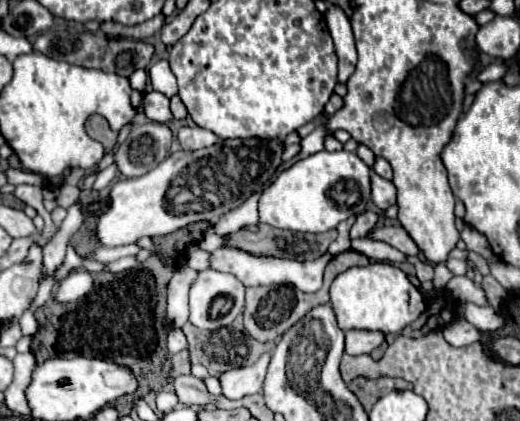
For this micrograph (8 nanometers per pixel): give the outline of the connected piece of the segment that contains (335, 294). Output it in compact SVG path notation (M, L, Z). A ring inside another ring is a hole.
M372 262L340 272L330 286L330 304L342 330L380 330L384 334L400 332L428 308L426 298L408 280L406 272L390 262Z

